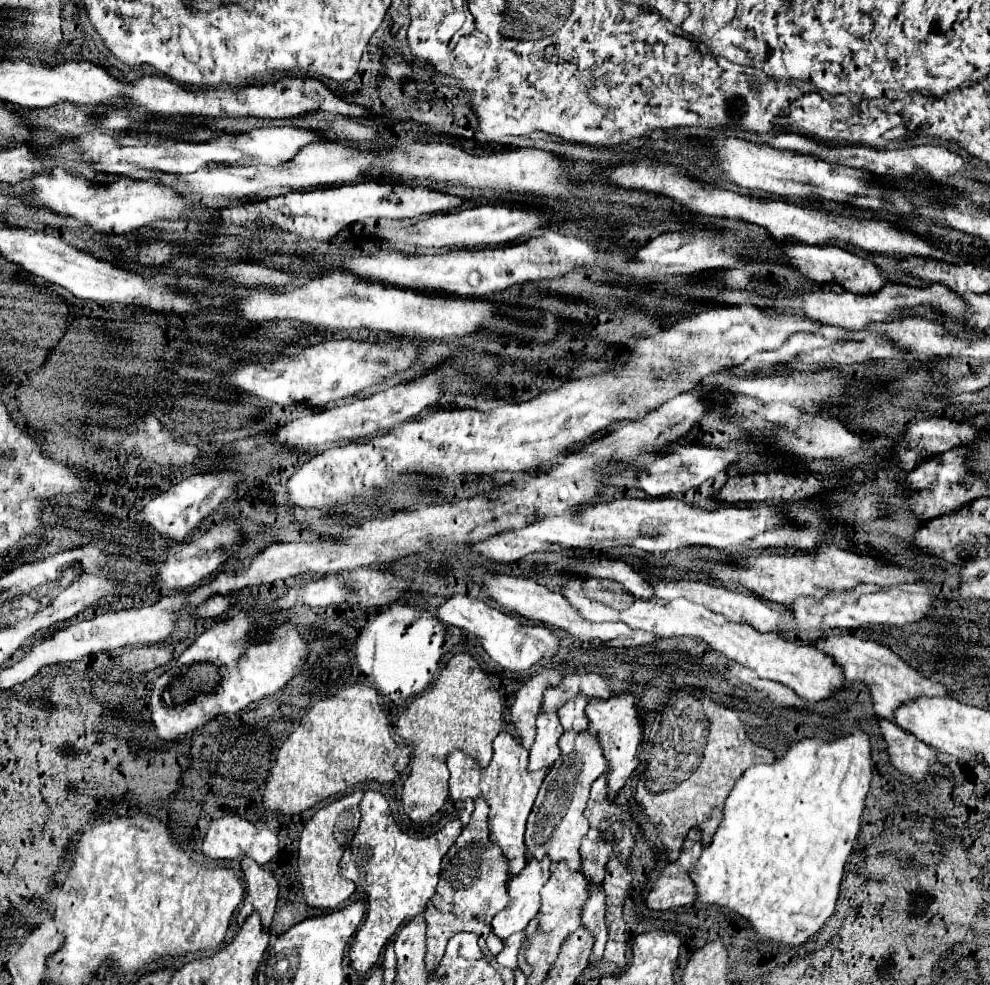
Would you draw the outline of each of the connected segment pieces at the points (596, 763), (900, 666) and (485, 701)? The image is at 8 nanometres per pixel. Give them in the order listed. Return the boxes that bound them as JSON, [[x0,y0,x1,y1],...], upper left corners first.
[[524,731,606,869],[814,635,948,719],[396,653,504,823]]

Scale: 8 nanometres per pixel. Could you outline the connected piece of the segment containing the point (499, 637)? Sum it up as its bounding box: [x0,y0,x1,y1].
[436,595,560,673]

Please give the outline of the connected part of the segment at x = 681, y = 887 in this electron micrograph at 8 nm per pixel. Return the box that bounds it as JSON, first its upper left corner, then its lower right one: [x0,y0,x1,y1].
[646,831,702,911]

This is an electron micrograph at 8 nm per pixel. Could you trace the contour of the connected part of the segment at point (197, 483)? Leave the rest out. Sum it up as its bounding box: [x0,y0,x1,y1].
[138,471,240,543]

